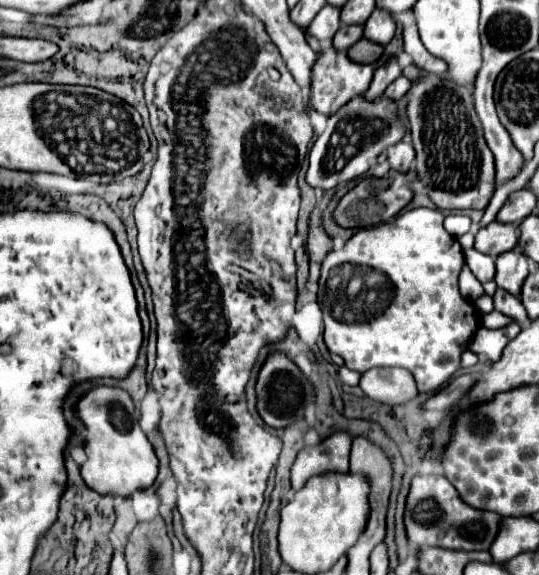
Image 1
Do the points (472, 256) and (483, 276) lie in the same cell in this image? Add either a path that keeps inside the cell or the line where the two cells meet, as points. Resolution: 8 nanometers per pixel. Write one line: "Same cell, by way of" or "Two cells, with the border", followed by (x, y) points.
Same cell, by way of (484, 265)

